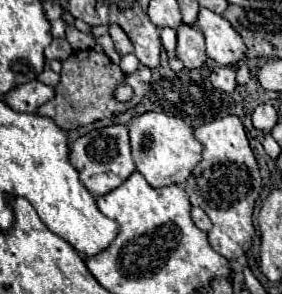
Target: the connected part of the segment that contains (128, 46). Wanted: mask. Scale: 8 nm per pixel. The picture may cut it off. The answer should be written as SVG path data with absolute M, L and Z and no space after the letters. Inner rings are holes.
M110 25L110 37L112 37L112 41L114 41L114 45L116 45L116 51L118 51L120 55L126 55L126 53L132 53L132 51L134 51L128 35L122 31L120 25Z

